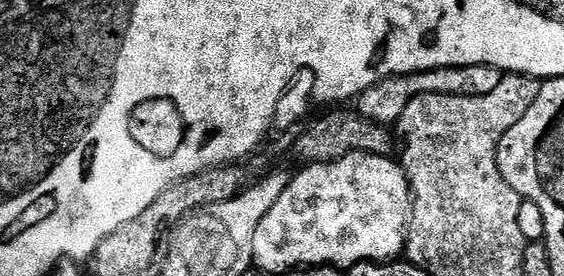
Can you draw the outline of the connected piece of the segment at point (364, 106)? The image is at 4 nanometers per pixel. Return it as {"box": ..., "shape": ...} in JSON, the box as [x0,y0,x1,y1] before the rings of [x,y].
{"box":[355,65,502,127],"shape":[[[468,65],[450,69],[432,69],[426,73],[408,73],[406,77],[389,77],[383,83],[363,91],[360,97],[356,98],[355,108],[357,112],[375,123],[393,127],[403,115],[403,111],[407,111],[407,105],[411,99],[415,99],[415,95],[424,93],[446,93],[464,97],[491,95],[491,91],[495,91],[495,87],[499,87],[502,76],[502,70],[490,65]]]}

